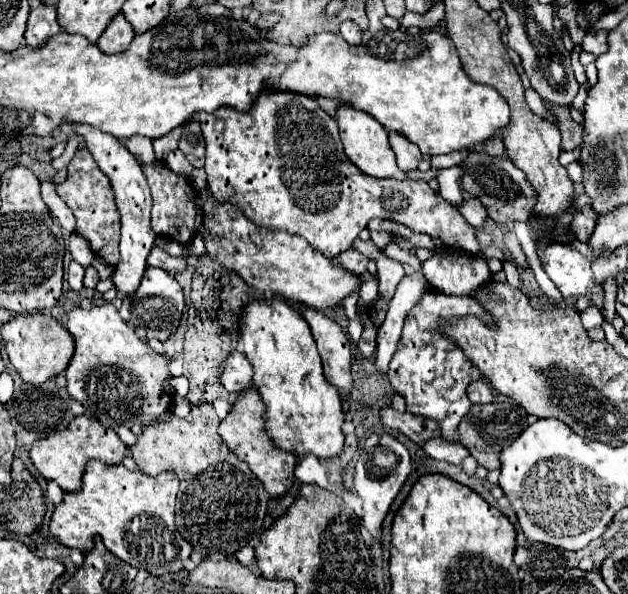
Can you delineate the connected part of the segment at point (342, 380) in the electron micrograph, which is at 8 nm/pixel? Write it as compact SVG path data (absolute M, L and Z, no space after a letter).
M312 308L302 310L302 316L310 324L312 336L318 344L326 380L338 390L342 402L348 402L350 388L352 388L352 374L350 374L352 354L350 354L350 344L346 334L340 330L336 322L318 314Z

